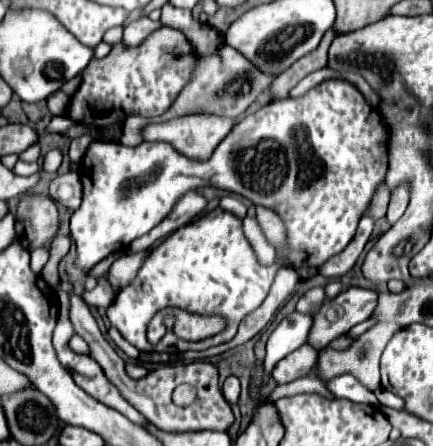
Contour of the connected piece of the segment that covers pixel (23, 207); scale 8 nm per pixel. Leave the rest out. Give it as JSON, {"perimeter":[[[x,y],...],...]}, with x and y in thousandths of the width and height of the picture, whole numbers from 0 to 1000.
{"perimeter":[[[55,437],[37,478],[37,531],[51,554],[111,554],[134,518],[134,469],[120,446]]]}

